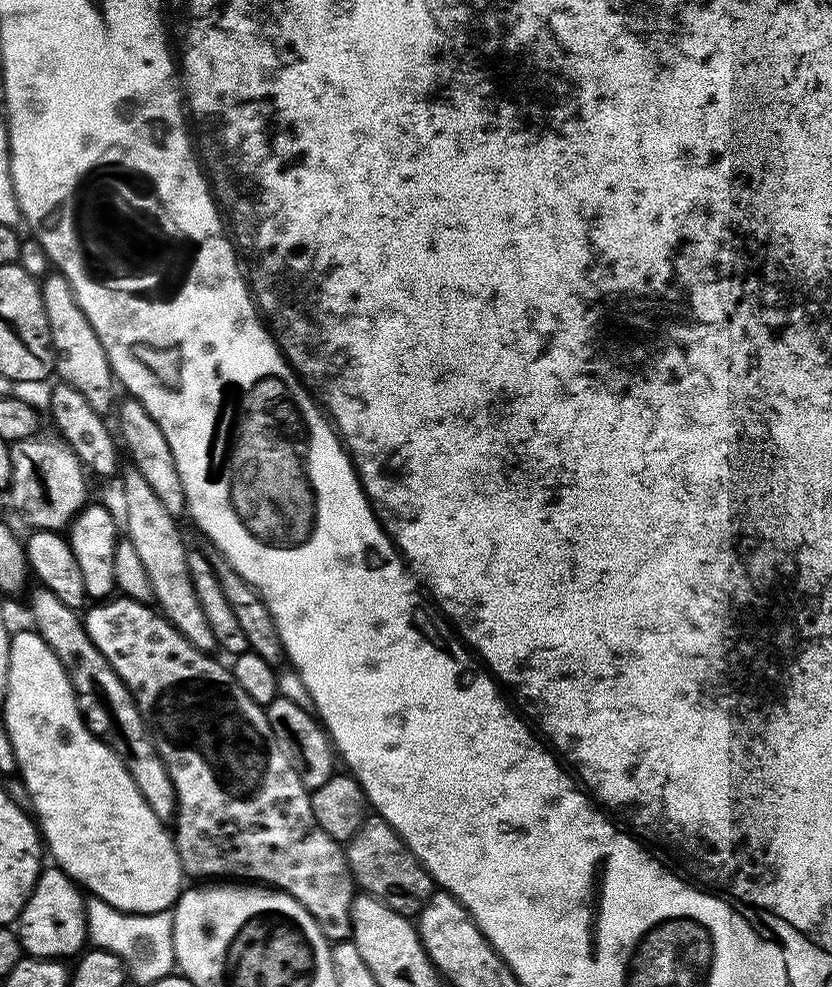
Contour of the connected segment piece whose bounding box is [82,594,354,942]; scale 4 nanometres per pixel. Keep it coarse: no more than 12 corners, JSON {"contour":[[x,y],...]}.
{"contour":[[155,607],[82,616],[176,791],[192,876],[293,896],[354,877],[267,711]]}

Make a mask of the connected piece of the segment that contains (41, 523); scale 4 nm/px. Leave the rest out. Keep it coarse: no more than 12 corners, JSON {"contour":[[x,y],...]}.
{"contour":[[37,434],[10,448],[12,504],[42,532],[89,499],[81,460]]}

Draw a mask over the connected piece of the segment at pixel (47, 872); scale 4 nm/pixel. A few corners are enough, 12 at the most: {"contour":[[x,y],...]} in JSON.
{"contour":[[58,866],[41,871],[20,911],[32,958],[75,957],[86,900]]}

